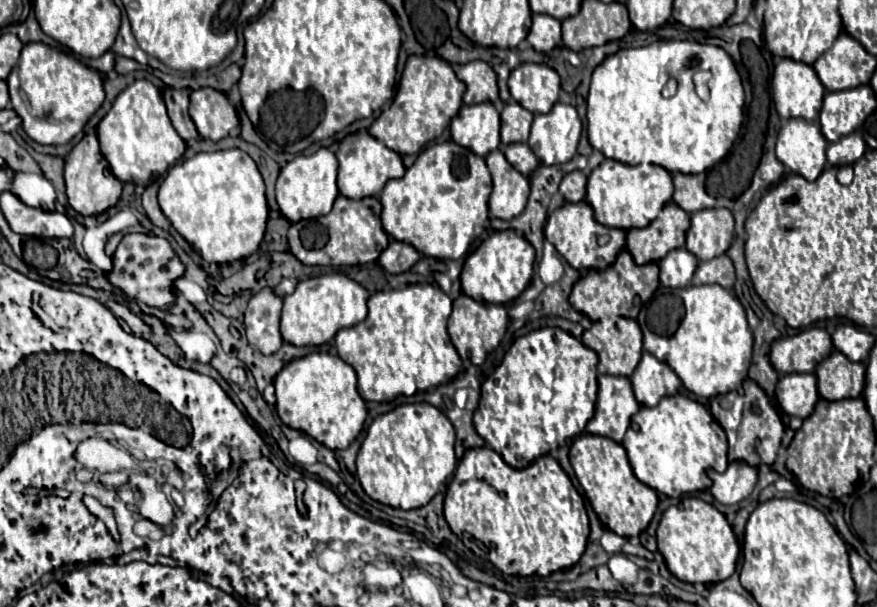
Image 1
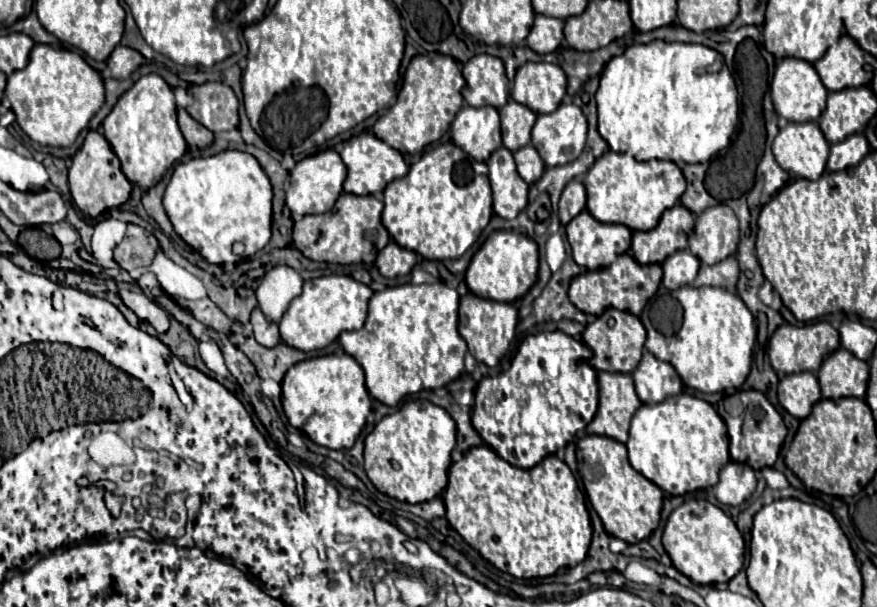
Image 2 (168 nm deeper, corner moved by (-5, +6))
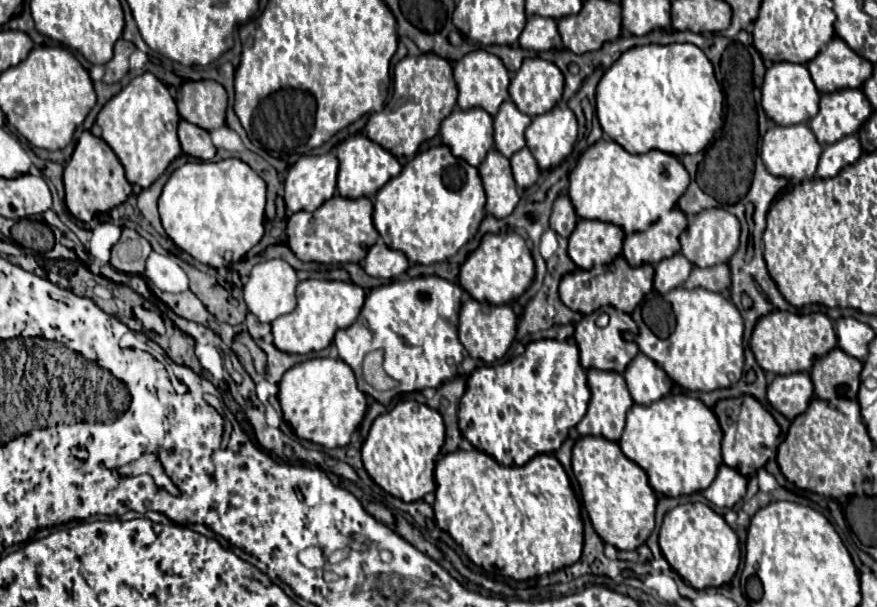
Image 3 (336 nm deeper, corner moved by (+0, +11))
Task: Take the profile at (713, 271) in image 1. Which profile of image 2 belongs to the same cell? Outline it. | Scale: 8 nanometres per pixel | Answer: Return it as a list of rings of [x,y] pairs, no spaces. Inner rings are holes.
[[[735,256],[725,258],[721,264],[701,264],[699,276],[695,278],[693,286],[717,286],[717,288],[725,288],[727,292],[737,292],[737,278],[739,278],[739,264],[735,260]]]

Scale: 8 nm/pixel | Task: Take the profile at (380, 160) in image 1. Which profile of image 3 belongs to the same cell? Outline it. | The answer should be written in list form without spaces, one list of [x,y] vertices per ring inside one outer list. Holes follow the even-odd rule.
[[[356,133],[350,135],[348,139],[344,139],[338,147],[336,147],[336,155],[340,159],[340,169],[338,169],[338,193],[342,197],[348,199],[356,199],[356,197],[372,197],[376,195],[376,191],[392,177],[396,177],[400,173],[400,163],[398,159],[386,151],[384,147],[380,147],[378,143],[370,141],[364,133]]]

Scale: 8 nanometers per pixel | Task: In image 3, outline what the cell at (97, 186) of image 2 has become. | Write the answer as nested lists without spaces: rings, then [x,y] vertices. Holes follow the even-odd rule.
[[[84,131],[80,135],[70,161],[64,165],[64,187],[66,207],[80,221],[90,221],[96,213],[104,213],[124,203],[132,193],[132,185],[126,181],[122,163],[114,151],[108,147],[108,143],[104,143],[102,137],[96,137],[90,131]]]

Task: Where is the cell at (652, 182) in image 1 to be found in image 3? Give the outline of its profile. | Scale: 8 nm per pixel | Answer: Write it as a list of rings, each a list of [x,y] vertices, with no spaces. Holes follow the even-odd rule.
[[[600,139],[580,155],[576,167],[570,171],[568,197],[572,199],[572,205],[578,217],[616,223],[626,233],[634,233],[634,231],[648,229],[660,217],[660,213],[670,211],[680,199],[680,195],[686,191],[688,183],[690,183],[690,177],[684,165],[674,155],[668,155],[662,151],[648,151],[644,155],[632,155],[618,143]]]

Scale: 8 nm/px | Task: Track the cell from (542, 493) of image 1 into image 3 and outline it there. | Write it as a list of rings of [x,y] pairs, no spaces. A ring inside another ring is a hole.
[[[454,451],[436,463],[436,525],[448,531],[486,571],[530,579],[568,567],[583,550],[581,503],[554,455],[536,455],[522,467],[504,467],[484,451]]]

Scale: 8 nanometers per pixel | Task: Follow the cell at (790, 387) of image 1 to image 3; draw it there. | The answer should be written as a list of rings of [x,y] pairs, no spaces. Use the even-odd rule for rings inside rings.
[[[808,373],[778,375],[768,387],[770,405],[784,417],[794,419],[804,413],[814,395],[814,385]]]

